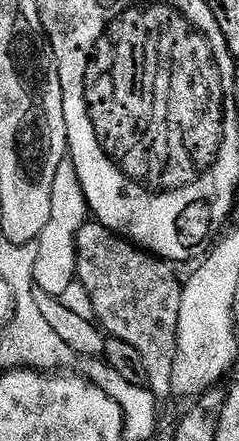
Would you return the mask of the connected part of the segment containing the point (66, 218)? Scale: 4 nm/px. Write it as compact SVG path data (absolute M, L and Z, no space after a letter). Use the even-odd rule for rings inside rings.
M69 159L64 160L56 170L56 180L52 182L52 215L48 215L48 227L44 227L37 240L39 250L34 266L34 283L41 291L61 299L68 283L77 278L78 233L87 225L90 216L91 211L86 202L84 187L80 187L76 167Z

